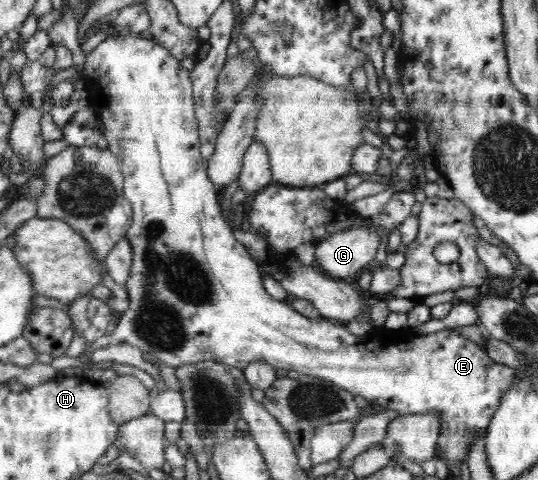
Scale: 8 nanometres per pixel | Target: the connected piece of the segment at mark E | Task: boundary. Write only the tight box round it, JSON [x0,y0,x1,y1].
[80,30,516,463]

